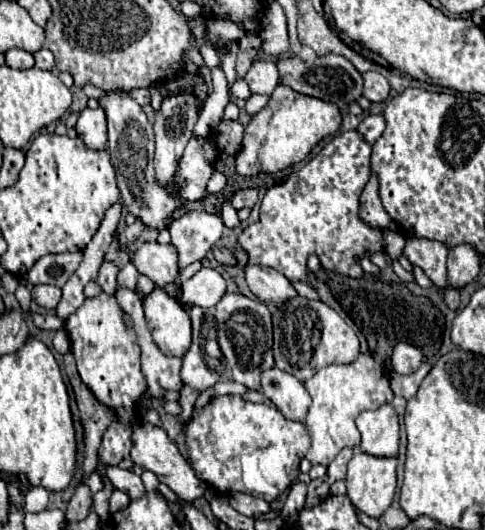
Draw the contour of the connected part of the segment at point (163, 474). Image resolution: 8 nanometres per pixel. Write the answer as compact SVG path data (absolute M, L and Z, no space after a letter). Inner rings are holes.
M143 422L141 426L137 426L133 430L133 438L135 438L135 450L131 450L131 460L145 468L145 470L151 470L153 474L157 474L159 482L167 484L181 500L185 502L193 502L195 498L203 496L205 490L207 490L207 482L203 482L201 478L197 478L195 470L191 468L191 464L181 456L181 452L177 450L177 446L169 440L169 436L165 434L165 430L149 424L149 422Z

